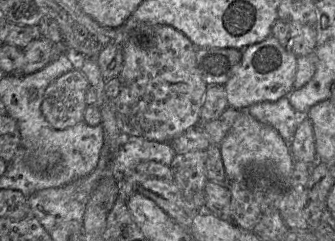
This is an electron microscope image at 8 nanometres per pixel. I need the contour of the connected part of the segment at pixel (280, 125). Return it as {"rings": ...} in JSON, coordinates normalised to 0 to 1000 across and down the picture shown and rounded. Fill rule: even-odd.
{"rings":[[[842,402],[821,423],[761,427],[734,461],[773,506],[824,535],[857,598],[869,593],[899,506],[899,477],[875,452],[860,402]]]}

